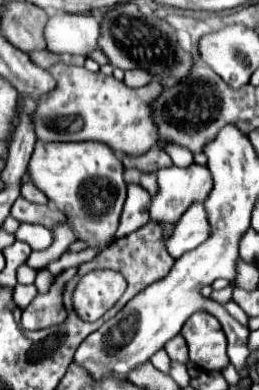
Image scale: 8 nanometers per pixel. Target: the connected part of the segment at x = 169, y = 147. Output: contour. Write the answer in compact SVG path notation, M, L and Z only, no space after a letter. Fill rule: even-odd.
M161 140L161 142L157 142L157 146L171 156L171 160L173 160L175 166L189 166L193 162L193 154L187 148L179 146L179 144L175 146L175 144L167 144L167 142Z

